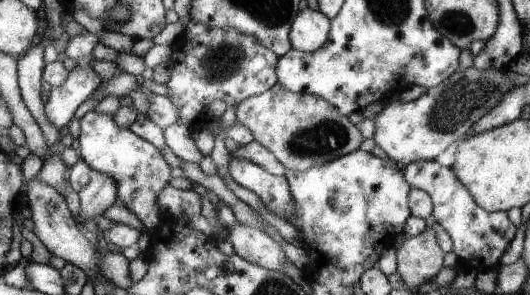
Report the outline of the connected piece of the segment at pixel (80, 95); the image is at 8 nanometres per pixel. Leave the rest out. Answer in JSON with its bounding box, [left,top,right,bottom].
[44,34,102,131]

